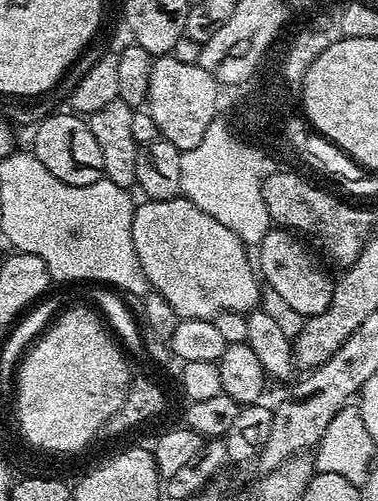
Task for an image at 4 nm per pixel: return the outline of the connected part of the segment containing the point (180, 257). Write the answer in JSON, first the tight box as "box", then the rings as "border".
{"box":[133,197,263,319],"border":[[[184,197],[150,199],[133,212],[133,240],[139,265],[143,265],[146,284],[162,295],[166,303],[183,319],[213,319],[221,311],[248,313],[258,306],[263,291],[255,278],[255,267],[246,244],[227,225],[219,225],[215,217],[203,213]]]}

